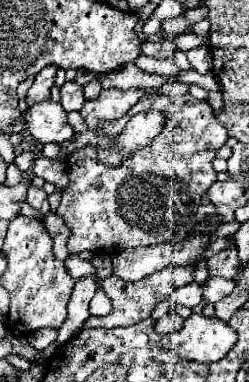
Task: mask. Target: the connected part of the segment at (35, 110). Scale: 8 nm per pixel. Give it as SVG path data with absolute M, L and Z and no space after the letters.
M45 100L41 104L31 106L25 112L25 124L29 134L41 144L47 144L47 142L63 144L71 140L75 134L67 122L65 110L61 108L61 104L53 100Z

